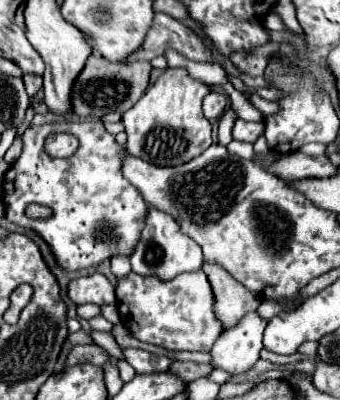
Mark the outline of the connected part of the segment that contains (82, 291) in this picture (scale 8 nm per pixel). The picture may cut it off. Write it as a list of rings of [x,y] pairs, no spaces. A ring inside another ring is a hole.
[[[101,273],[85,275],[69,283],[69,297],[73,303],[95,303],[95,305],[115,305],[115,287]]]

